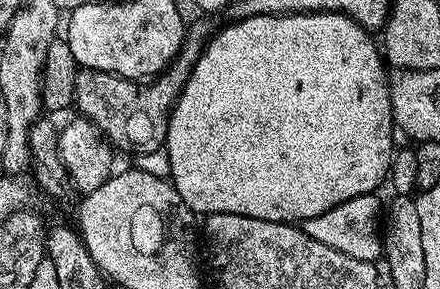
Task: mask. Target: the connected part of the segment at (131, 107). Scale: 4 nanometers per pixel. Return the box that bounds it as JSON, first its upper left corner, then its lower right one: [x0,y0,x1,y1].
[74,25,208,155]

